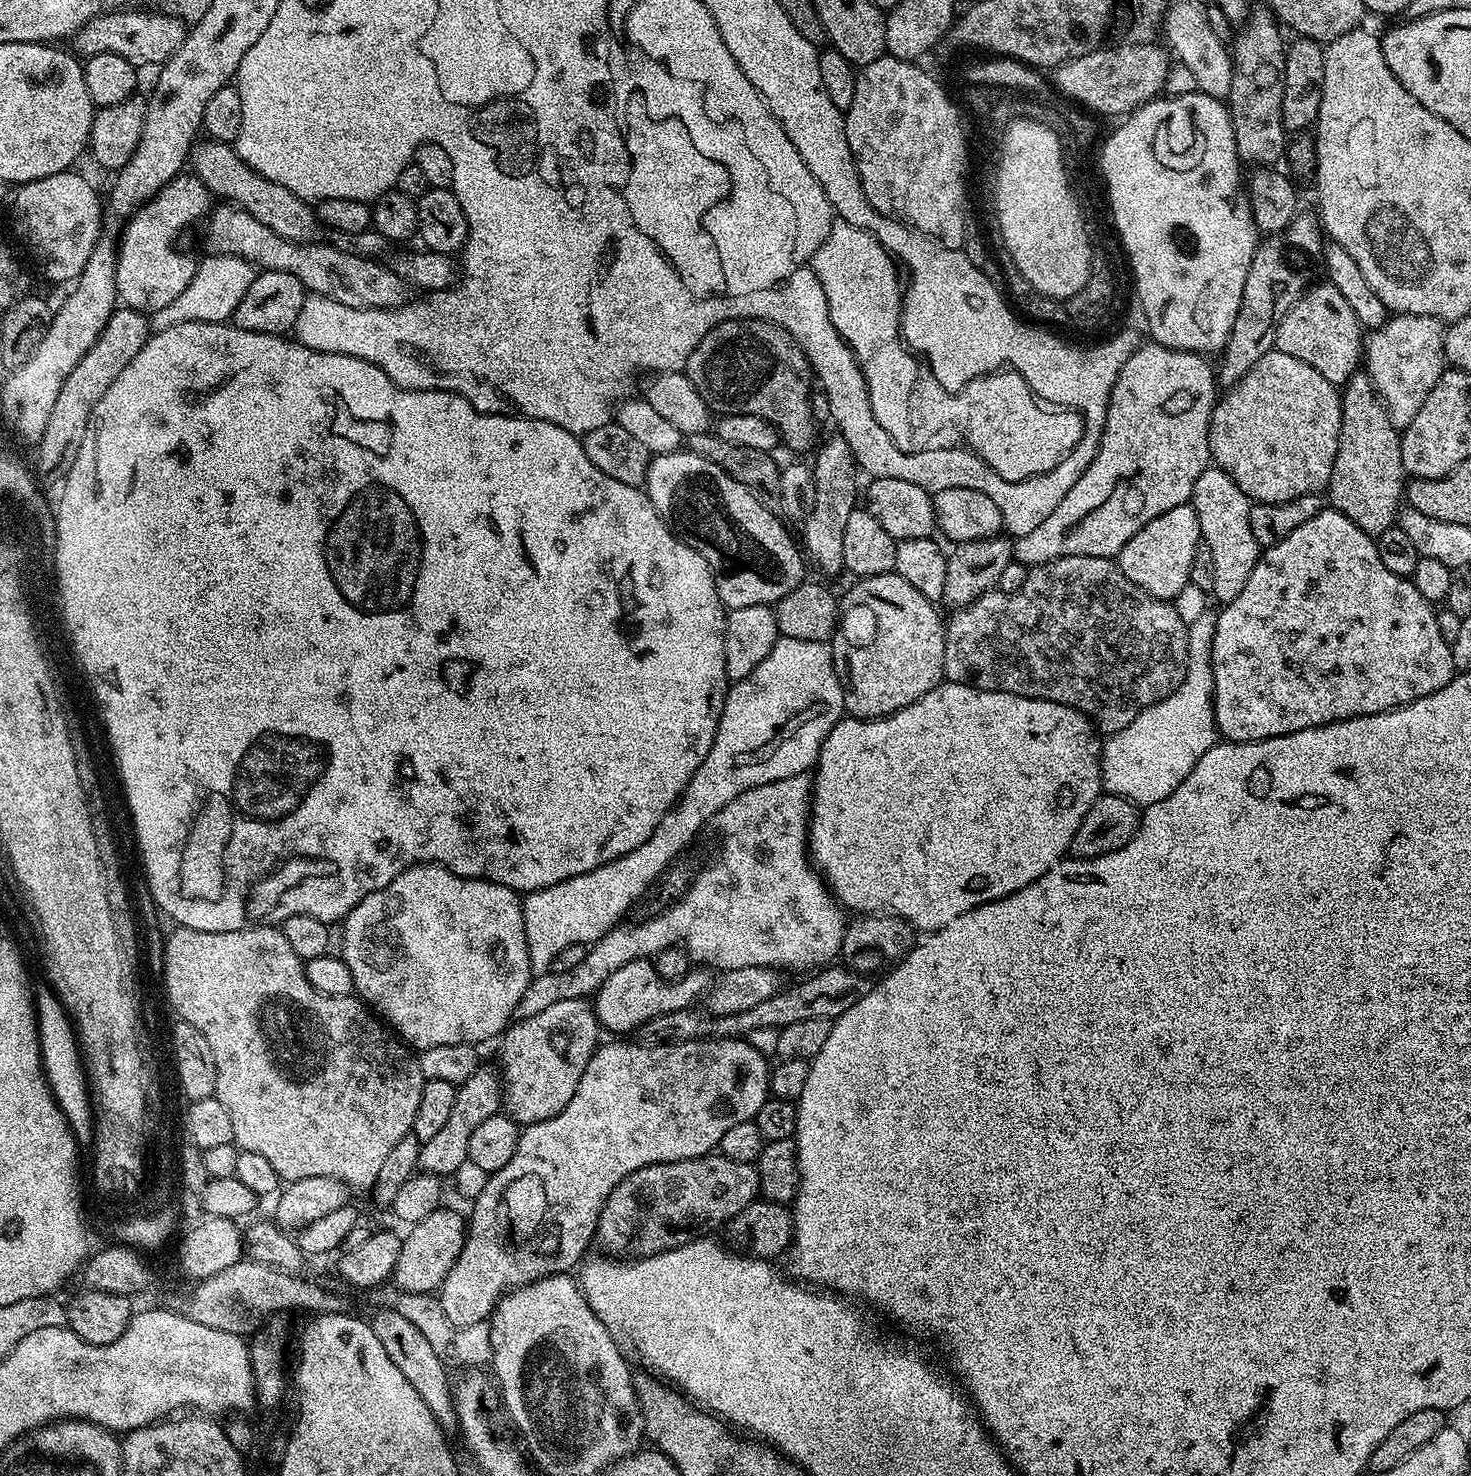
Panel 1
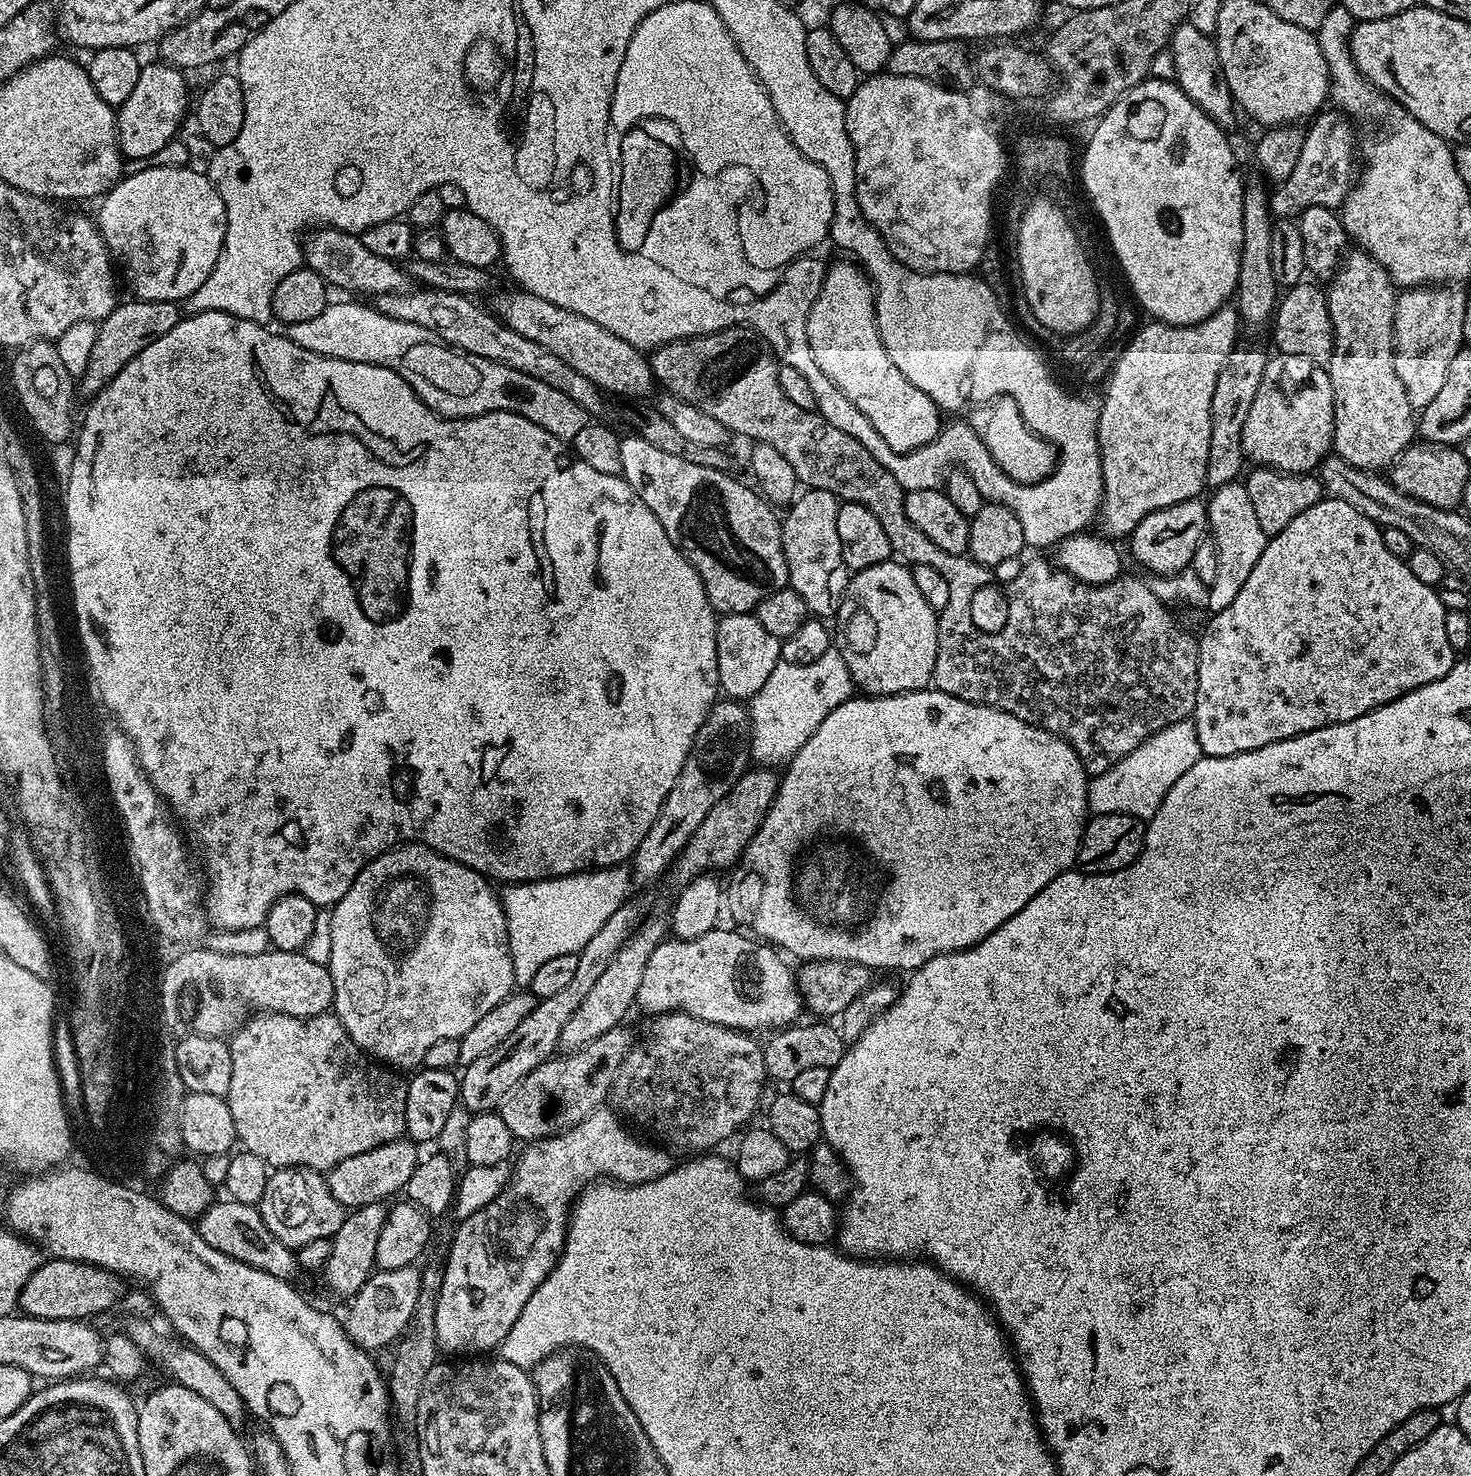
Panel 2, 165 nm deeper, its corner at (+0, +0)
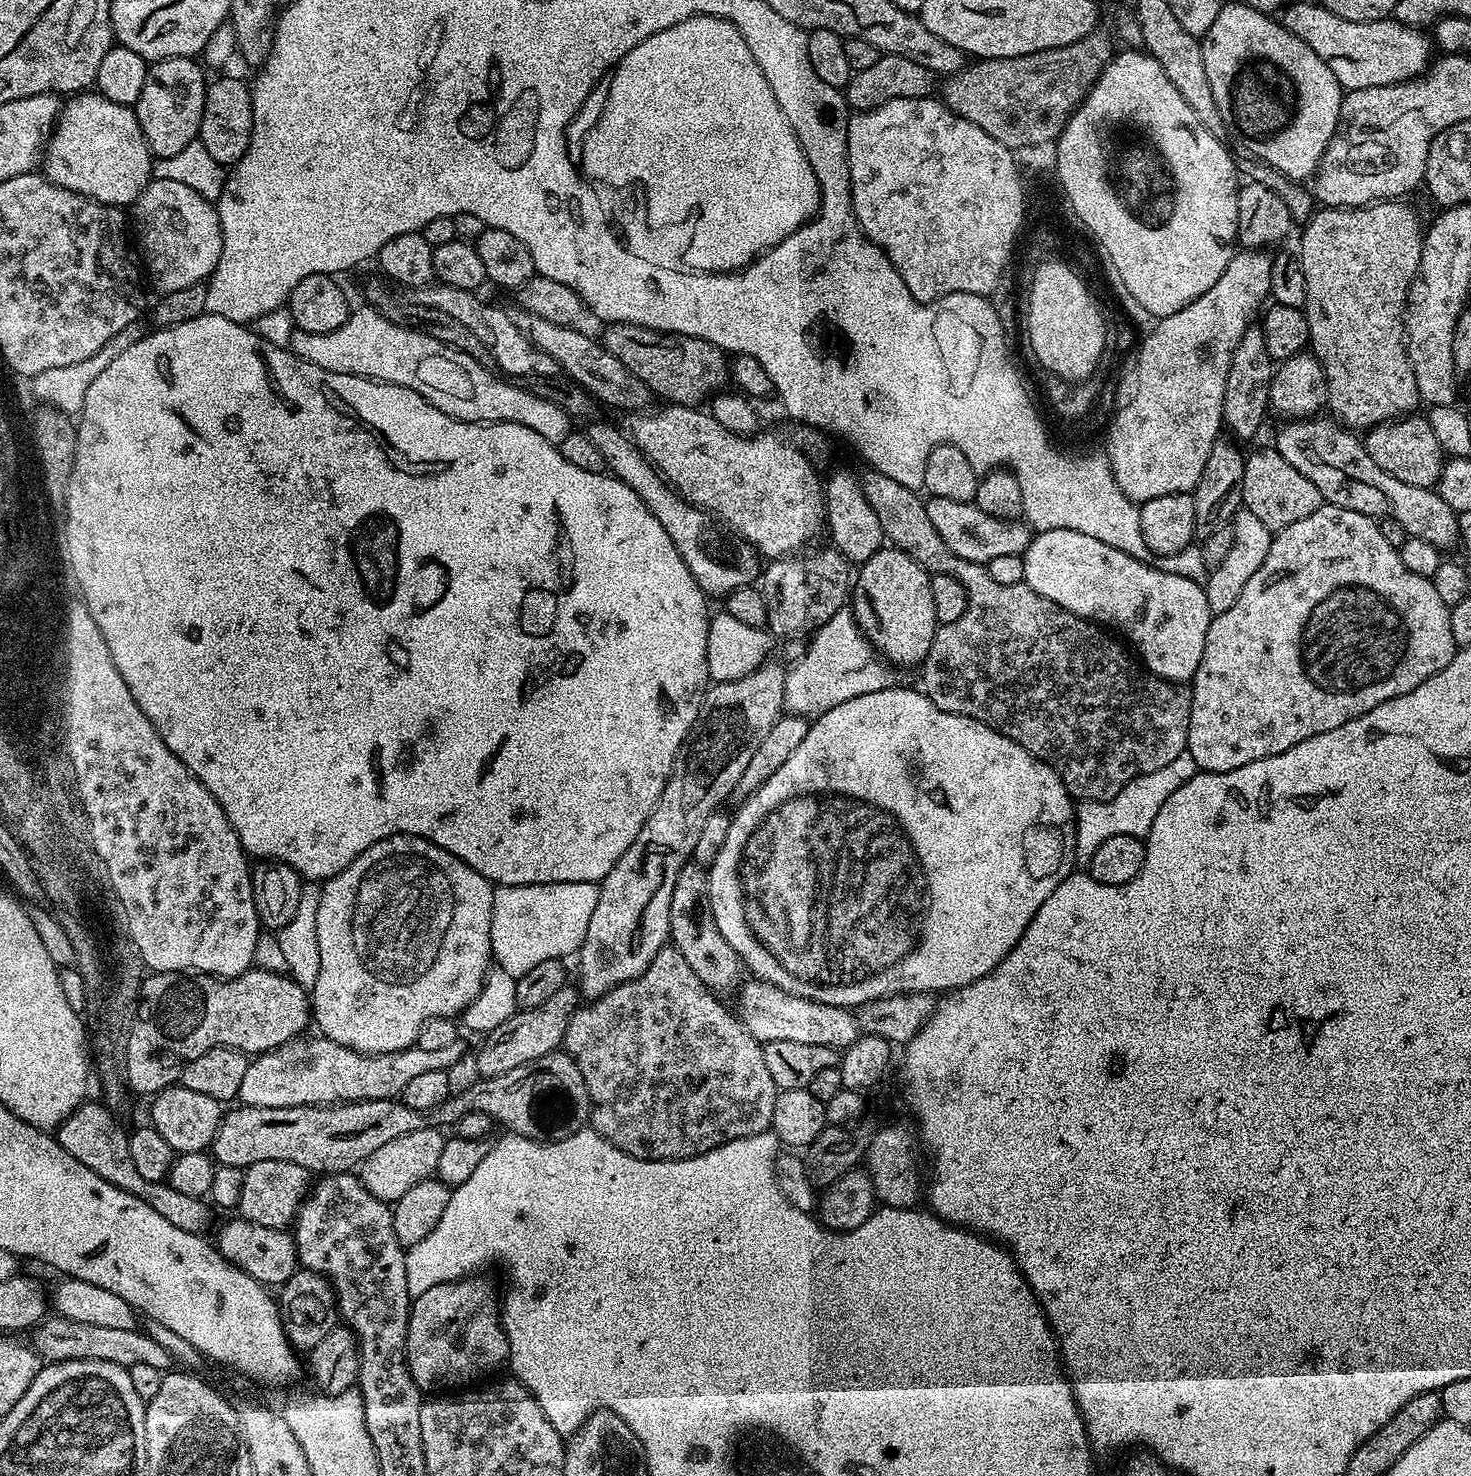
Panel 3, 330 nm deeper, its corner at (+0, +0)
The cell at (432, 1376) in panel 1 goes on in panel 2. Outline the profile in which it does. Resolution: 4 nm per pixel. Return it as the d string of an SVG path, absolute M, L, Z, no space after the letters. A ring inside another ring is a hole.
M217 1199L198 1217L195 1226L214 1250L222 1250L222 1254L230 1254L230 1258L238 1258L238 1262L246 1262L258 1270L266 1270L266 1274L274 1274L274 1278L291 1281L298 1271L297 1253L266 1230L266 1222L262 1222L262 1214L255 1204Z

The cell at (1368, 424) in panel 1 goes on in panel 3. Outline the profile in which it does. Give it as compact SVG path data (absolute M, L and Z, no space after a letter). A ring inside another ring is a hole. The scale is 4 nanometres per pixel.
M1403 199L1382 200L1375 204L1367 204L1365 208L1326 208L1313 211L1312 217L1303 225L1304 233L1300 236L1300 252L1298 259L1302 266L1302 274L1306 278L1306 302L1303 314L1308 319L1308 343L1311 355L1324 367L1324 377L1328 387L1327 407L1332 407L1331 415L1349 430L1367 430L1378 424L1386 424L1401 419L1417 411L1416 404L1421 403L1418 386L1414 382L1414 370L1408 357L1408 345L1404 334L1404 318L1408 303L1408 291L1420 270L1420 259L1424 249L1425 229L1420 228L1420 220L1410 205Z

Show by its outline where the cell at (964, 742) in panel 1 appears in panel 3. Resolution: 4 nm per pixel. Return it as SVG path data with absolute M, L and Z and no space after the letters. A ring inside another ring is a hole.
M890 686L886 690L878 690L874 694L862 694L858 698L850 698L850 702L842 702L842 706L834 706L834 710L826 710L826 714L815 717L809 723L806 738L802 738L798 750L794 750L794 754L790 754L790 758L786 758L786 762L782 762L782 766L778 766L778 770L774 770L774 774L770 774L770 778L766 778L766 782L762 782L762 786L758 786L747 798L739 801L737 808L740 809L736 813L734 811L731 813L730 830L726 830L726 838L722 842L722 846L716 851L716 857L706 868L710 906L714 910L714 922L718 922L718 930L722 930L722 938L726 938L726 942L730 942L730 946L734 946L734 950L740 956L741 965L747 971L749 968L752 971L749 973L753 977L768 981L768 983L786 990L791 996L810 998L814 1002L822 1002L849 1010L874 998L893 996L899 992L947 994L954 988L961 988L990 974L990 970L994 970L994 966L998 966L998 962L1002 962L1002 958L1006 958L1006 954L1010 954L1010 950L1018 942L1018 938L1022 938L1026 926L1030 926L1034 914L1038 914L1038 906L1042 906L1042 902L1046 902L1046 898L1050 898L1050 894L1054 894L1054 890L1067 876L1073 875L1072 864L1077 863L1076 809L1072 797L1068 795L1064 779L1045 760L1040 760L1034 754L1030 754L1010 737L994 731L982 722L971 720L969 716L959 716L953 712L942 710L938 706L934 706L934 702L930 697L925 696L923 691L916 689L915 692L912 688Z

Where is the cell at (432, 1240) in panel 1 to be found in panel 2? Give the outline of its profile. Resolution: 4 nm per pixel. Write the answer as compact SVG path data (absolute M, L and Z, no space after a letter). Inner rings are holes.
M416 1266L373 1271L372 1277L351 1297L349 1304L352 1305L342 1316L344 1333L369 1354L375 1353L375 1348L384 1348L397 1341L418 1303L420 1274L421 1269Z

